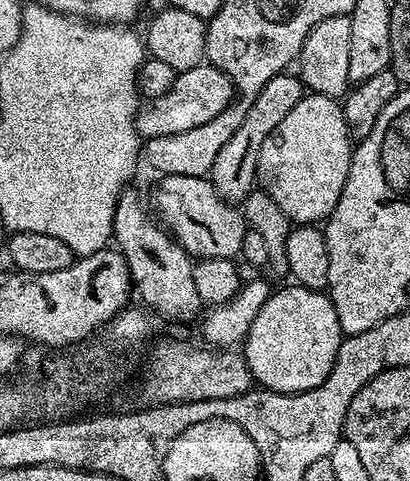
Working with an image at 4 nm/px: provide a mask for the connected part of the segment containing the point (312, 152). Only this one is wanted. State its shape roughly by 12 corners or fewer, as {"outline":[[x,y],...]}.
{"outline":[[306,92],[259,151],[257,185],[321,223],[354,142],[336,97]]}

